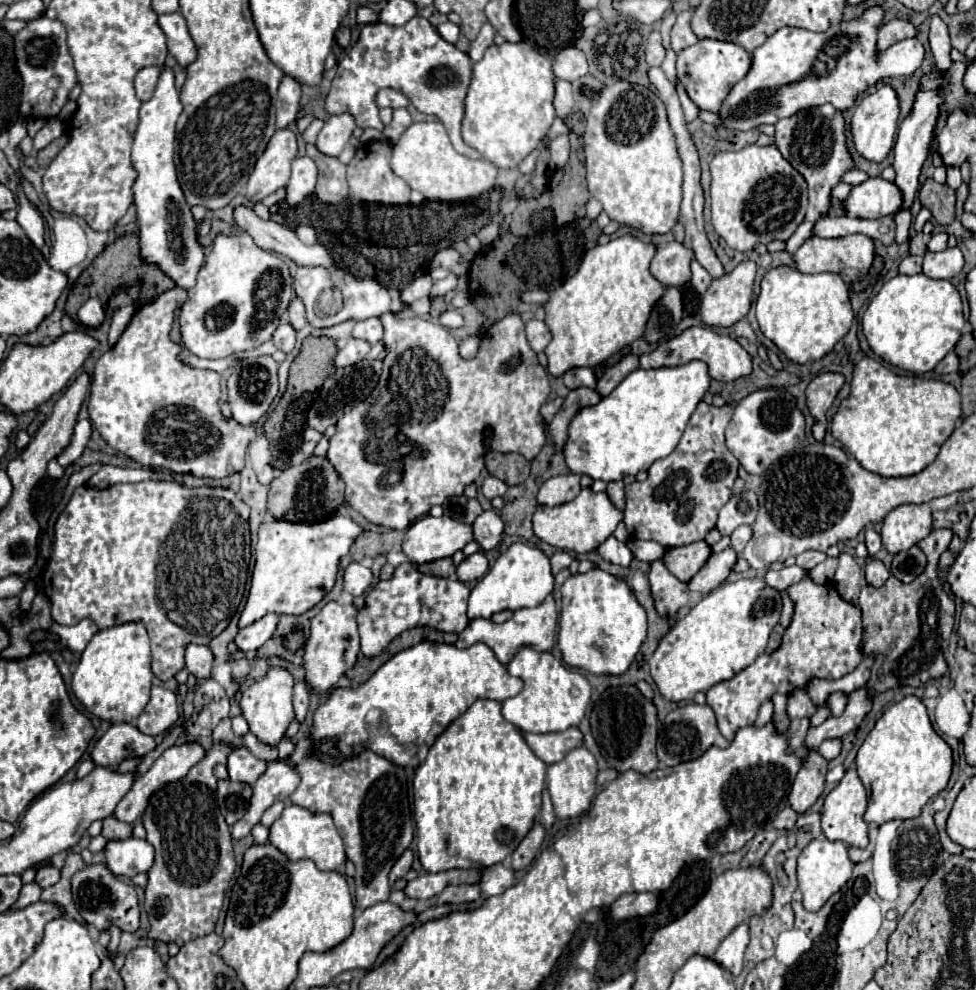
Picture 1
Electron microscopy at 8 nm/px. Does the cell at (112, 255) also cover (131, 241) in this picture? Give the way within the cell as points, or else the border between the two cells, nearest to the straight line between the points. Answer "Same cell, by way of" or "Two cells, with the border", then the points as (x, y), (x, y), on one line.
Same cell, by way of (121, 245)

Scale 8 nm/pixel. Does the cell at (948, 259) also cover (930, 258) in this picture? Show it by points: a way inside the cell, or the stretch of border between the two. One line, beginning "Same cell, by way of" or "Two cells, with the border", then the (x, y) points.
Same cell, by way of (942, 270)

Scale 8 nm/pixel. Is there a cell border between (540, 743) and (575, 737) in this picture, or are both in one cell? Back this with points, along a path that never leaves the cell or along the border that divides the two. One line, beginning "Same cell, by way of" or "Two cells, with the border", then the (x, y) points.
Same cell, by way of (546, 742)

